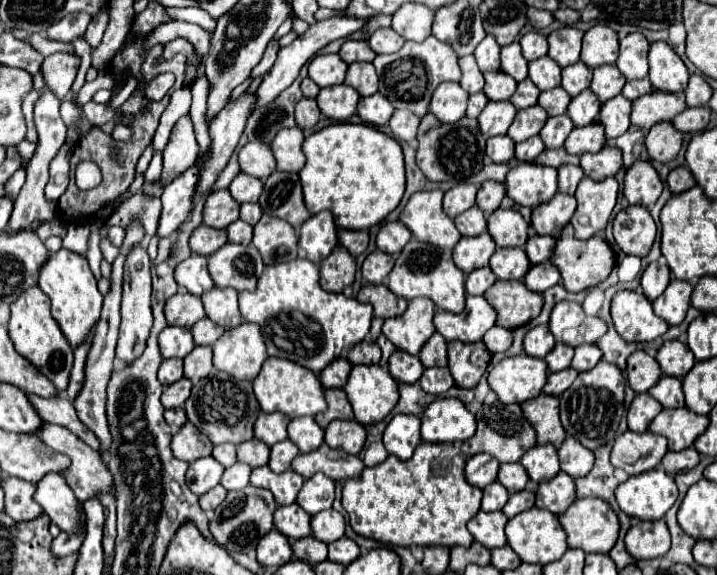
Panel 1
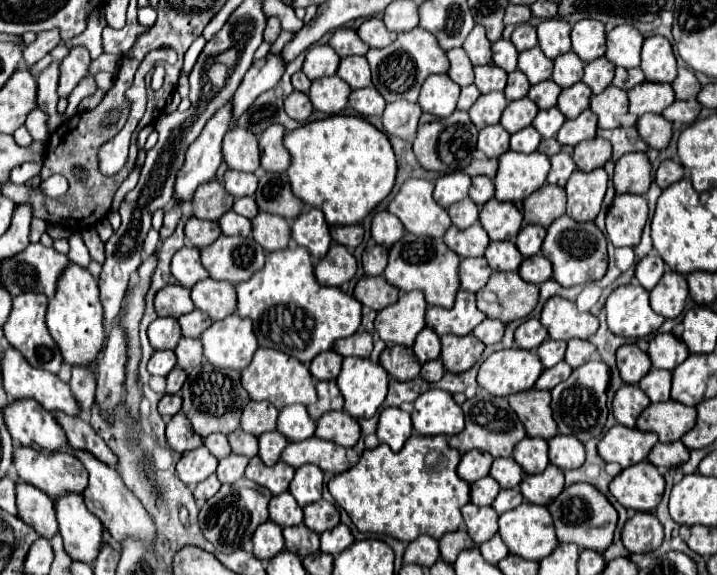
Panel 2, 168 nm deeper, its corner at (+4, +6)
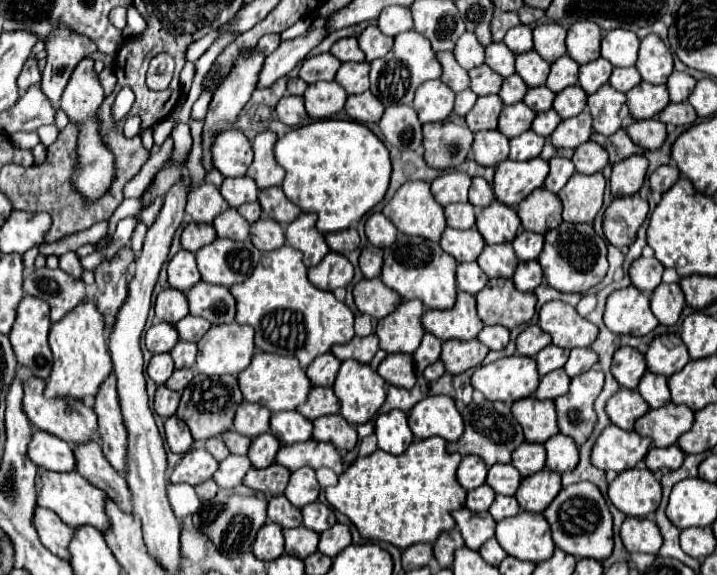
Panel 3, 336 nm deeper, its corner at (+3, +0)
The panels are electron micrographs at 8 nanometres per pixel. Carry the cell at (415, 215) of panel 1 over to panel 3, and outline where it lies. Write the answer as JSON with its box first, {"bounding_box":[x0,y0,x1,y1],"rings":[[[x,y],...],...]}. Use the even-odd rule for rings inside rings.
{"bounding_box":[382,181,446,241],"rings":[[[406,181],[384,205],[382,213],[406,235],[440,241],[446,229],[444,207],[432,197],[428,181]]]}

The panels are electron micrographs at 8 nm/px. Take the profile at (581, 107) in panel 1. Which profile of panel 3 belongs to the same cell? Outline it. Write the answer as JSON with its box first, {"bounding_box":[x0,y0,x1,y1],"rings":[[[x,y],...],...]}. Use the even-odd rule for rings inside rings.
{"bounding_box":[552,85,586,119],"rings":[[[570,85],[568,89],[562,89],[560,93],[556,93],[552,107],[562,119],[570,119],[582,113],[582,109],[586,107],[586,93],[580,85]]]}

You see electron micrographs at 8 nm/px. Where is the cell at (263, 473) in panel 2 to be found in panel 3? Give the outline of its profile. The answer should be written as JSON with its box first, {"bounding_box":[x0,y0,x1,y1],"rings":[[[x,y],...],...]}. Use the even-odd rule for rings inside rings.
{"bounding_box":[244,463,290,499],"rings":[[[272,463],[266,469],[250,467],[250,471],[244,477],[244,485],[256,491],[262,491],[268,499],[272,499],[284,493],[288,485],[288,477],[290,477],[290,471],[278,463]]]}

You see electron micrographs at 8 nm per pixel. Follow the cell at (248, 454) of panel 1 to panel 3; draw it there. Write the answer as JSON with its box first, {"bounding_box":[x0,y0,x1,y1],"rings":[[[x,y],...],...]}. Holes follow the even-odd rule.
{"bounding_box":[222,429,250,455],"rings":[[[228,429],[222,433],[222,441],[226,443],[226,447],[230,449],[230,453],[236,453],[236,455],[246,455],[248,453],[248,445],[250,445],[250,439],[236,433],[234,429]]]}

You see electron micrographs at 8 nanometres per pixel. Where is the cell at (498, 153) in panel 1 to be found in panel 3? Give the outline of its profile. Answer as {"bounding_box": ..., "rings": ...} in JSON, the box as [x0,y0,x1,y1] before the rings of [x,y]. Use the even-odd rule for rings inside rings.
{"bounding_box":[472,131,508,167],"rings":[[[478,131],[474,133],[472,143],[474,159],[478,165],[494,167],[500,161],[508,159],[508,139],[500,131]]]}

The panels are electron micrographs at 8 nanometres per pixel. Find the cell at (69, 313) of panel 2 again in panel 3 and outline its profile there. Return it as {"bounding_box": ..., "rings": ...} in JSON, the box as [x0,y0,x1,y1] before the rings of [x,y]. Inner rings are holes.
{"bounding_box":[44,301,112,399],"rings":[[[86,301],[86,305],[80,305],[70,313],[70,317],[64,317],[58,321],[58,325],[52,325],[50,329],[50,349],[54,355],[52,373],[46,383],[44,395],[54,399],[82,399],[86,395],[96,395],[100,385],[106,381],[106,377],[112,373],[112,359],[108,353],[108,339],[102,315],[98,313],[96,305]]]}

